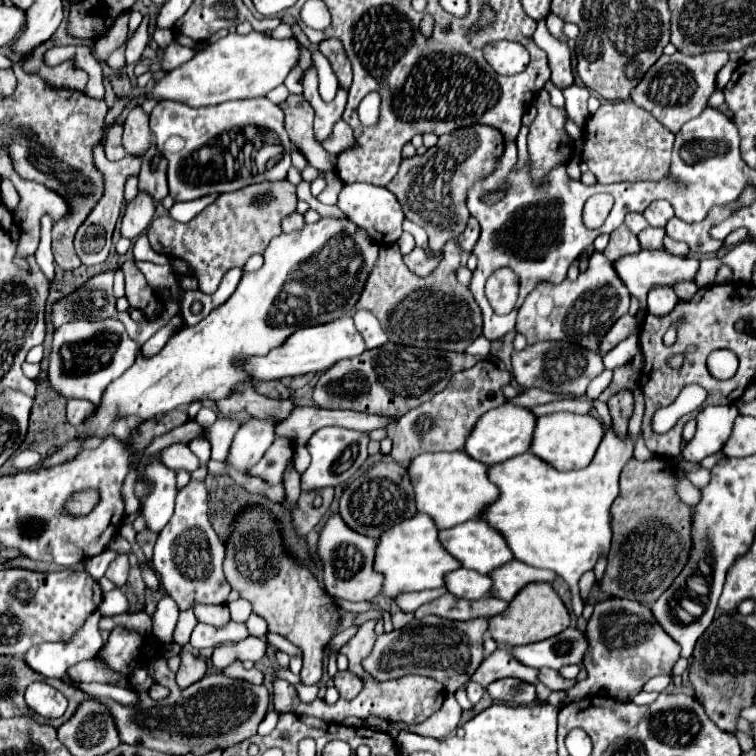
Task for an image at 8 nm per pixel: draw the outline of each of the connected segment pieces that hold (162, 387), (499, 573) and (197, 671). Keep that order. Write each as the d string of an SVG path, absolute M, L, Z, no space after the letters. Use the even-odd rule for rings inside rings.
M326 216L316 224L306 224L302 230L282 232L268 244L262 256L262 268L246 272L236 292L202 322L184 326L152 358L142 358L138 352L136 364L104 392L104 404L98 404L96 416L88 420L90 430L84 436L108 436L118 414L136 416L134 424L140 424L192 400L232 396L240 384L252 382L244 366L238 366L242 364L240 356L264 356L284 344L292 332L332 322L352 312L376 264L378 244L370 236L366 244L364 228L352 220ZM300 280L306 282L306 288L300 286Z
M510 560L508 564L504 564L502 568L498 568L492 574L494 580L494 588L492 588L492 596L502 598L506 602L514 600L514 596L528 584L532 582L548 582L552 584L556 580L554 572L548 570L540 570L540 568L532 568L520 560Z
M184 652L182 654L182 664L180 664L180 670L176 672L176 682L180 688L186 688L198 680L202 680L208 672L208 666L204 660L196 658L194 654L190 652Z

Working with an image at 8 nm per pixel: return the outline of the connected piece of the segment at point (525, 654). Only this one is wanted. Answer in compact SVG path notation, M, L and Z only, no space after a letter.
M570 626L554 638L548 638L538 644L526 644L512 648L516 660L532 668L554 668L560 670L566 664L580 664L588 650L586 632Z

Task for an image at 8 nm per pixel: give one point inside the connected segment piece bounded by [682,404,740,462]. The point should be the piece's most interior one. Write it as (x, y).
(715, 423)

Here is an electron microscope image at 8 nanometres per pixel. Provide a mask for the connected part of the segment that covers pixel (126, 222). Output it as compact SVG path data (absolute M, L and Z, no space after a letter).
M138 192L138 196L126 204L126 210L124 210L124 216L122 216L122 236L126 238L136 238L140 236L148 224L152 222L154 218L154 198L146 192Z

